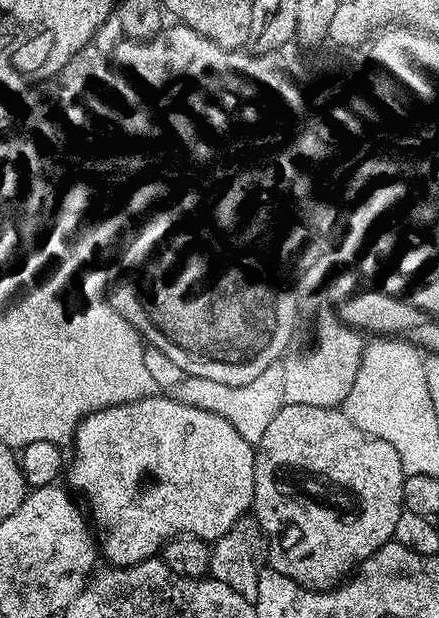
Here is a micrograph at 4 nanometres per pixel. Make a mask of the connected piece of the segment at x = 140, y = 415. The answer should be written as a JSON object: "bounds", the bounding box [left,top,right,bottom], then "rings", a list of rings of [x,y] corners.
{"bounds":[65,395,255,567],"rings":[[[152,395],[142,397],[139,401],[129,401],[126,405],[114,405],[108,409],[99,409],[96,413],[90,413],[79,422],[75,429],[73,446],[75,445],[75,458],[70,458],[69,464],[65,469],[65,481],[76,494],[88,493],[91,501],[100,509],[107,513],[114,503],[115,497],[107,489],[119,489],[119,530],[115,530],[115,525],[107,521],[103,529],[107,534],[101,537],[101,553],[108,557],[110,564],[115,567],[125,565],[136,565],[142,561],[150,561],[162,550],[163,546],[171,540],[172,537],[180,536],[181,531],[189,531],[190,536],[201,537],[208,543],[214,543],[220,537],[232,532],[240,524],[239,516],[243,512],[252,508],[255,499],[255,449],[250,445],[234,427],[227,422],[225,418],[216,413],[210,413],[204,409],[198,409],[192,405],[187,405],[182,399],[171,398],[171,395]]]}

